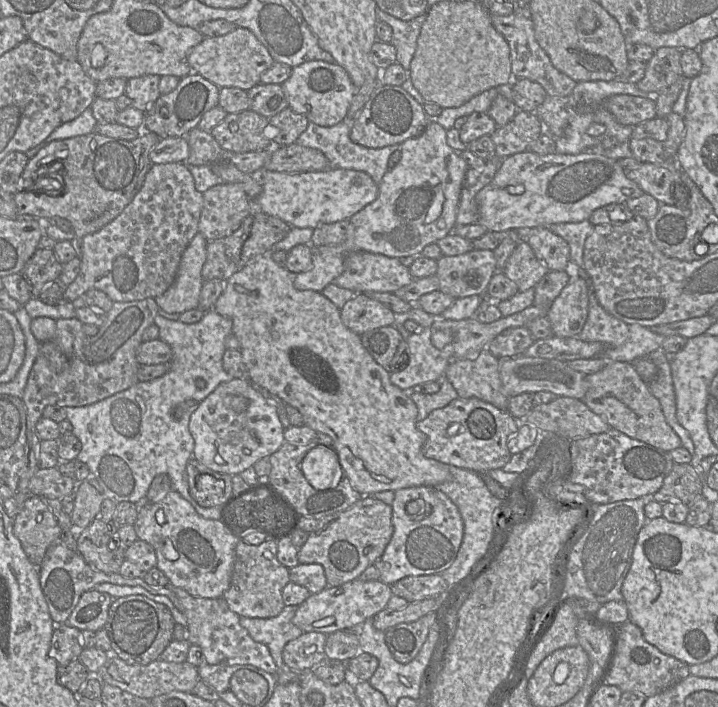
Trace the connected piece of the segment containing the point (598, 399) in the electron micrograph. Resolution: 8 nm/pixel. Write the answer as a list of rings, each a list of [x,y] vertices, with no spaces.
[[[610,362],[602,370],[586,375],[585,391],[582,401],[611,428],[667,452],[681,446],[679,436],[665,420],[659,400],[651,393],[633,364]]]

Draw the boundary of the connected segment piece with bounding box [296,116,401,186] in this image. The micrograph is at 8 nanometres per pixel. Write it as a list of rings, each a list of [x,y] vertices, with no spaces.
[[[347,120],[339,122],[331,127],[324,127],[309,121],[306,130],[300,134],[296,143],[308,148],[321,151],[328,159],[331,167],[353,169],[367,173],[379,186],[384,174],[388,171],[388,159],[393,152],[400,149],[399,144],[389,145],[382,148],[368,148],[354,143],[350,138],[352,124]]]

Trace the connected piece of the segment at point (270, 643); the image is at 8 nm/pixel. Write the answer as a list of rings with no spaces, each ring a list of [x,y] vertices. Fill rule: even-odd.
[[[285,605],[277,616],[270,618],[239,617],[241,626],[248,631],[251,638],[268,647],[278,670],[289,668],[283,661],[285,645],[303,633],[292,622],[297,608],[296,605]]]

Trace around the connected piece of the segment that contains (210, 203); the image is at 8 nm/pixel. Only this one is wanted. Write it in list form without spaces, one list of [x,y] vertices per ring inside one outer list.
[[[222,183],[203,193],[198,231],[208,242],[232,235],[251,214],[251,200],[240,183]]]

